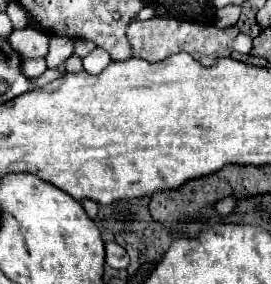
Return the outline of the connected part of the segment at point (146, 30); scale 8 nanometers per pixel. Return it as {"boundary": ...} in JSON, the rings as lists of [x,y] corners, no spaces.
{"boundary":[[[153,18],[145,22],[135,20],[127,26],[127,40],[131,44],[133,58],[143,58],[147,62],[159,62],[171,54],[187,52],[193,58],[197,58],[203,66],[211,66],[215,64],[217,58],[229,56],[233,52],[233,40],[237,34],[239,34],[237,26],[215,28],[211,24],[195,24],[195,22],[183,22],[173,18]]]}

